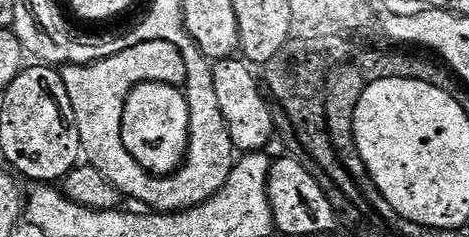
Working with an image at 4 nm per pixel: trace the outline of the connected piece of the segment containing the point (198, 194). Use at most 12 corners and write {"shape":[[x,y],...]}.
{"shape":[[150,40],[60,71],[85,162],[159,214],[206,203],[226,175],[170,183],[132,168],[124,105],[141,83],[187,82],[181,49]]}

